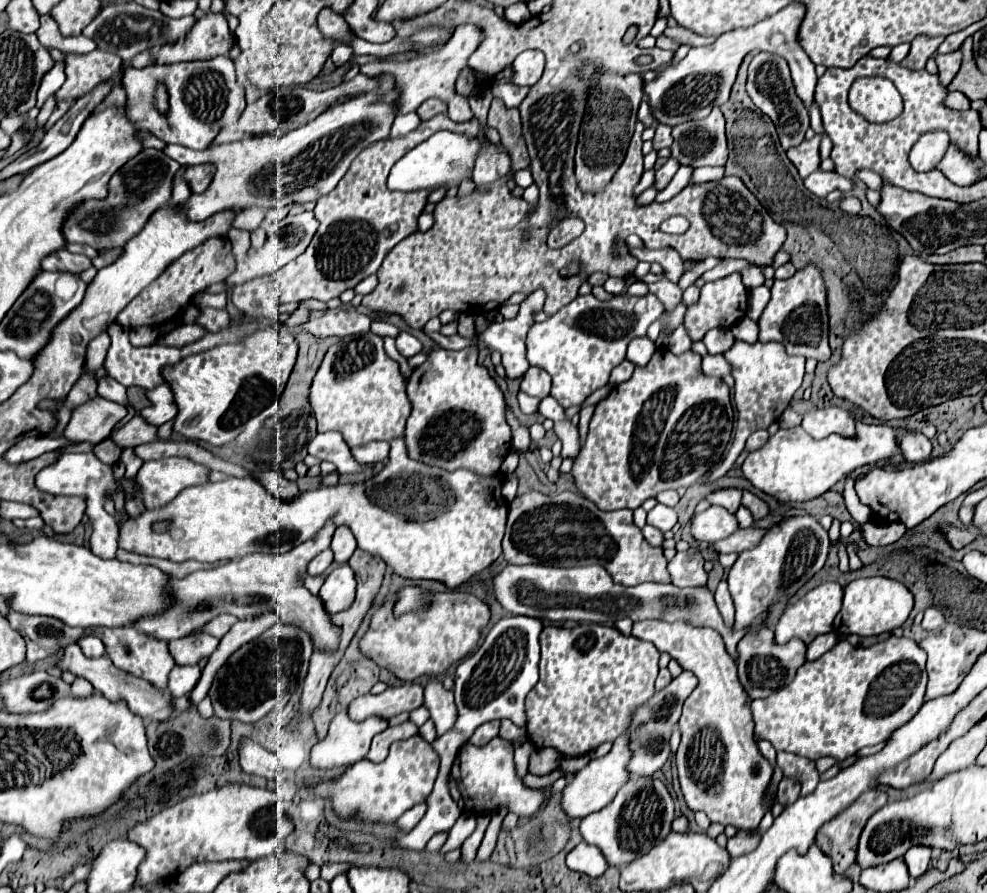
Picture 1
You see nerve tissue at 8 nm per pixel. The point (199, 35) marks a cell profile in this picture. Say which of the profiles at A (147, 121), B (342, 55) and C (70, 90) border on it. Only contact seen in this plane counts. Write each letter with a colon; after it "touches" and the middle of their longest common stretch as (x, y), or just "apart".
A: touches (172, 63)
B: apart
C: touches (119, 69)

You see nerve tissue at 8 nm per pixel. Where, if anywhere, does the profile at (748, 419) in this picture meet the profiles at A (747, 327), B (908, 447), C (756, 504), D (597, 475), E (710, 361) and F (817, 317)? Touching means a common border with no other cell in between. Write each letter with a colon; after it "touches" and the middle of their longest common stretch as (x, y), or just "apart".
A: touches (746, 342)
B: apart
C: apart
D: touches (727, 444)
E: touches (727, 362)
F: touches (782, 346)

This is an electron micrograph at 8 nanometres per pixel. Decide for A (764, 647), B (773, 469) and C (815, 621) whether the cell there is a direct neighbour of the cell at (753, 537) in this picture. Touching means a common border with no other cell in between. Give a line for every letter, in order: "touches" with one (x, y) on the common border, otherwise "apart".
A: apart
B: apart
C: apart

